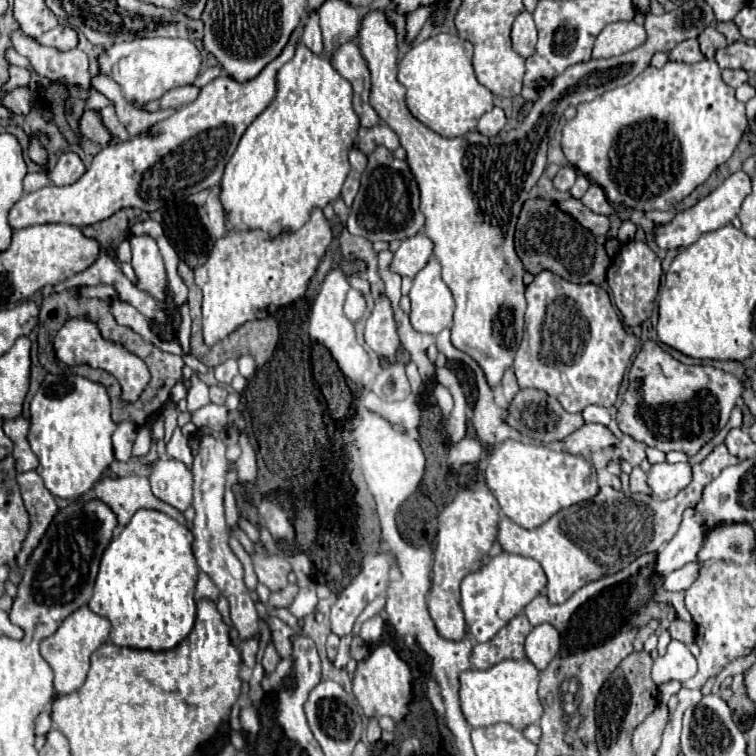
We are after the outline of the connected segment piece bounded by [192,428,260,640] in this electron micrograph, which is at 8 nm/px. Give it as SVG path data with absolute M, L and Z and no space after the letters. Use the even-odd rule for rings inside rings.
M200 428L200 450L194 456L194 464L192 464L192 474L194 474L194 504L192 506L196 510L196 518L192 524L192 534L194 534L192 550L194 550L200 570L210 576L210 580L218 586L220 594L228 600L230 618L240 638L248 640L258 634L260 622L258 622L258 612L250 598L250 592L246 590L244 580L242 580L242 564L228 546L228 526L224 518L226 472L228 472L226 446L222 444L218 432L214 428Z

